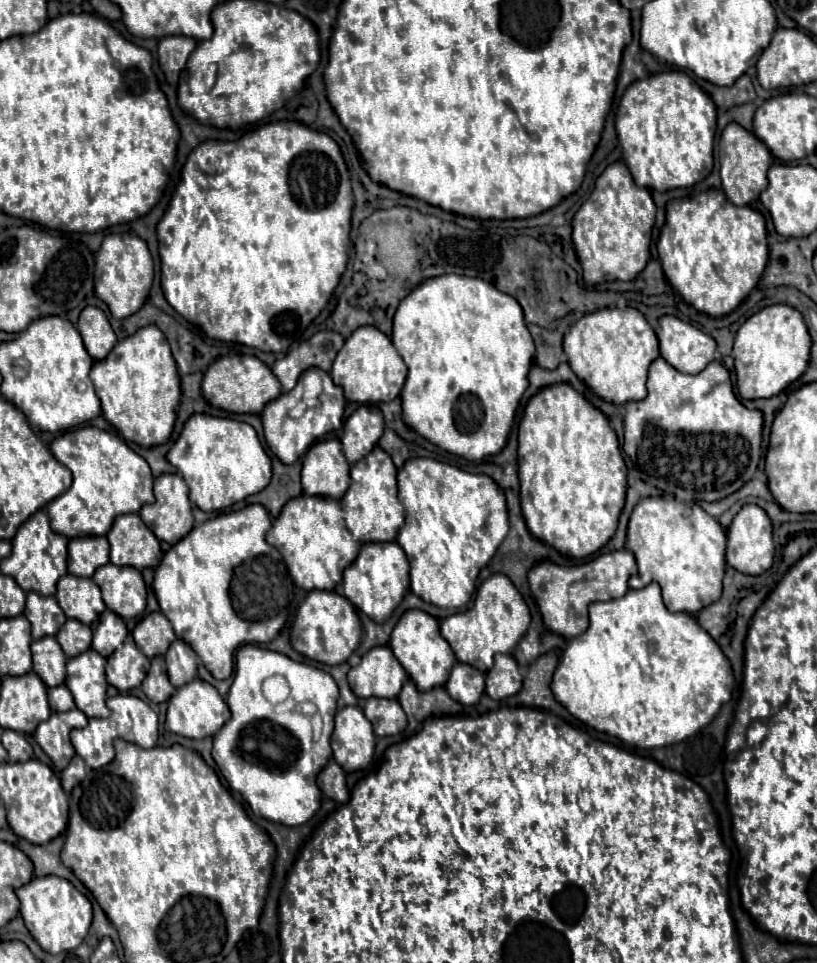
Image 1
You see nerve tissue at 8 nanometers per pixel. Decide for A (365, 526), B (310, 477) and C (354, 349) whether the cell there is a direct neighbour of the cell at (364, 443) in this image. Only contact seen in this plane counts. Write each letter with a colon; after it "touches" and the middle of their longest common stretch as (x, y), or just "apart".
A: touches (364, 455)
B: touches (343, 452)
C: touches (367, 403)

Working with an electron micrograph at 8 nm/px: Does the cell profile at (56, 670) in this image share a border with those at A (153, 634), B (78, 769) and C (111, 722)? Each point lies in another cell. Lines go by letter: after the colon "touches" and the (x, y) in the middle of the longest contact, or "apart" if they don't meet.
A: apart
B: apart
C: apart

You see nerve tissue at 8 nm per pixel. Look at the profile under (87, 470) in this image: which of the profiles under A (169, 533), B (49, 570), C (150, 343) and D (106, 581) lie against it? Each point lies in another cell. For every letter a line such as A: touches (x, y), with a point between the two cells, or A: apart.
A: touches (153, 495)
B: touches (52, 527)
C: touches (121, 436)
D: apart

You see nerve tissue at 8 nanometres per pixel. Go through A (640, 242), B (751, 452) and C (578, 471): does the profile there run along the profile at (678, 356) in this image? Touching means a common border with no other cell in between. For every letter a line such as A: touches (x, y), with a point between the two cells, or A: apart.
A: apart
B: touches (685, 372)
C: apart

